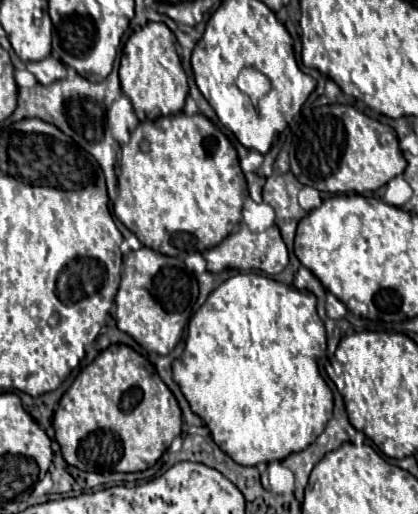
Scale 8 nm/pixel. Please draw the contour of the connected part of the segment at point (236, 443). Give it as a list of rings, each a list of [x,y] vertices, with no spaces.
[[[256,272],[240,273],[229,280],[225,280],[217,290],[209,294],[205,304],[195,312],[195,316],[189,320],[189,330],[187,330],[187,340],[185,340],[185,350],[183,354],[173,362],[173,378],[179,384],[183,396],[191,404],[191,410],[203,418],[207,424],[213,440],[219,444],[223,452],[227,452],[237,464],[243,466],[257,466],[259,462],[273,462],[273,460],[283,460],[285,456],[293,452],[305,450],[323,430],[325,424],[331,418],[333,412],[333,394],[327,382],[321,378],[319,373],[319,359],[324,357],[327,349],[326,329],[317,316],[317,298],[315,294],[303,294],[283,282],[277,282],[273,278],[261,276]]]

